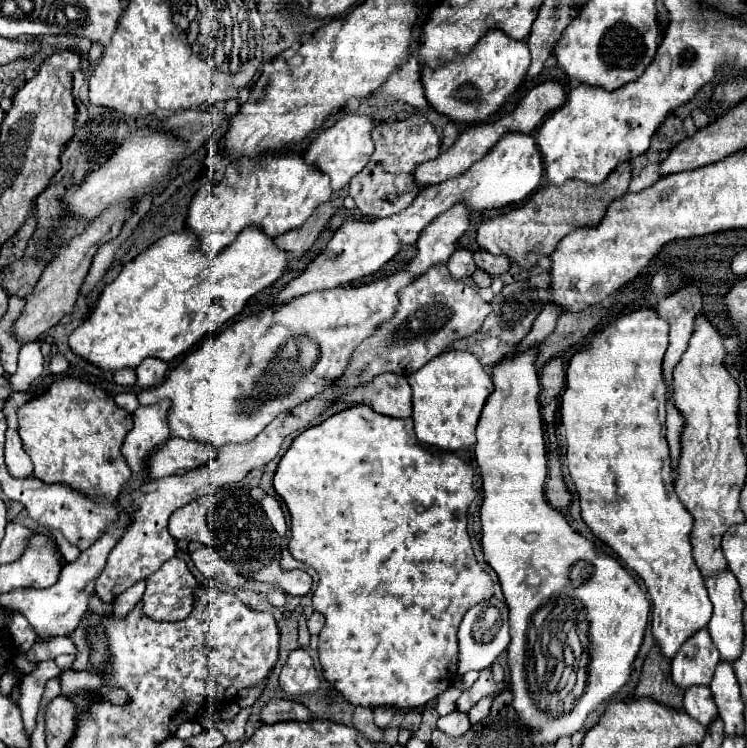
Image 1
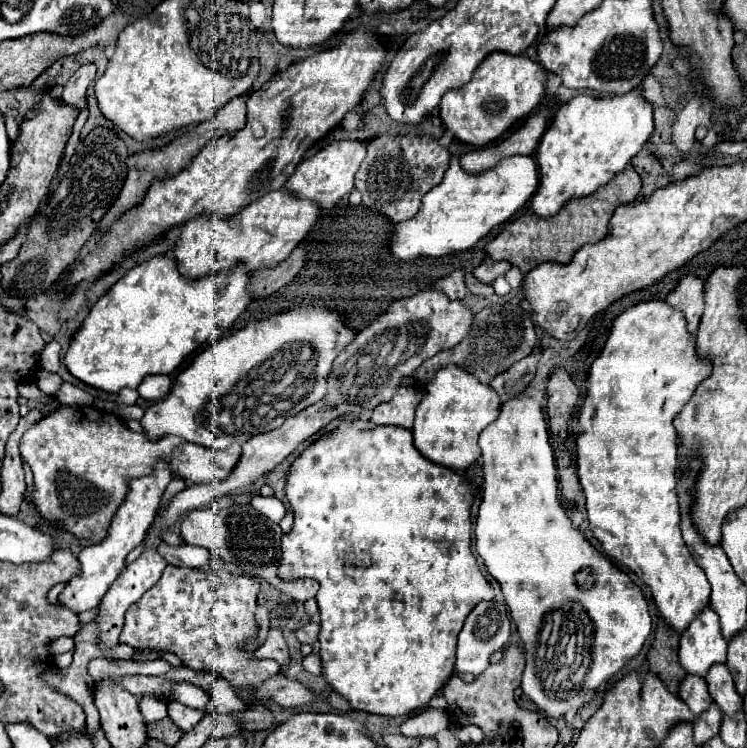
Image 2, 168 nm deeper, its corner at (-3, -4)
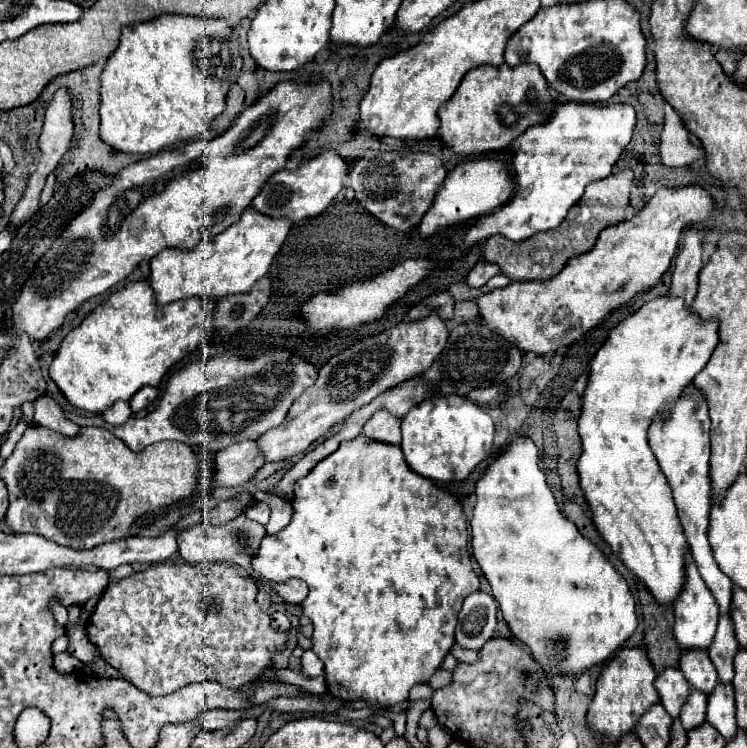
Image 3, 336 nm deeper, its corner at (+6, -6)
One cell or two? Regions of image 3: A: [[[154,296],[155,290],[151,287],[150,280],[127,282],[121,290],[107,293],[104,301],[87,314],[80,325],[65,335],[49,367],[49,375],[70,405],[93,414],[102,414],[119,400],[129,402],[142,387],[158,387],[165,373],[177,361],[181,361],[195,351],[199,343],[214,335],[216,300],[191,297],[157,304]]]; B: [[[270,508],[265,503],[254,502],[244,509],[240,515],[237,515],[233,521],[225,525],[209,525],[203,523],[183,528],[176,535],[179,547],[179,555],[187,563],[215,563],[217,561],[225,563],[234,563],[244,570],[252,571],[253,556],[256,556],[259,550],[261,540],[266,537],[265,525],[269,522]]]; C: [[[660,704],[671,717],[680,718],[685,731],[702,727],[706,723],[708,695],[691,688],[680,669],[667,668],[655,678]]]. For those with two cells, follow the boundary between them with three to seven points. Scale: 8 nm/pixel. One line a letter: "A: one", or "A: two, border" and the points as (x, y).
A: one
B: two, border (244, 511), (246, 516), (264, 526)
C: two, border (692, 689), (681, 708), (680, 717)

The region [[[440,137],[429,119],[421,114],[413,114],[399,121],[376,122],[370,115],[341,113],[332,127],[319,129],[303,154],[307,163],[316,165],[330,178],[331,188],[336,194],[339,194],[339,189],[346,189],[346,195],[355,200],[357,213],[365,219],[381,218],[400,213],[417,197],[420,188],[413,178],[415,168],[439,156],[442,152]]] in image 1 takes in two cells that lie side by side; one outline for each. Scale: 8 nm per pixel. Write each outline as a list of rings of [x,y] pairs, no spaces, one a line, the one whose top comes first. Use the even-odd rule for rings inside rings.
[[[341,113],[332,127],[319,129],[317,136],[304,151],[304,159],[330,178],[331,188],[336,194],[339,194],[339,189],[345,191],[351,179],[371,160],[374,152],[372,131],[375,125],[376,121],[370,115]]]
[[[421,114],[399,121],[376,122],[372,131],[374,152],[371,160],[351,179],[346,189],[346,195],[355,200],[357,213],[365,219],[381,218],[406,209],[420,191],[413,178],[415,168],[439,156],[442,152],[440,137],[429,119]]]

